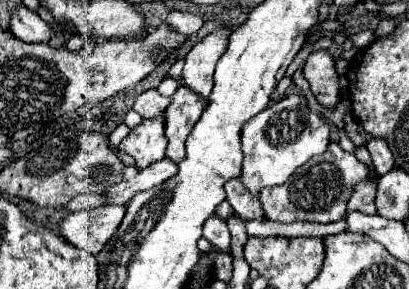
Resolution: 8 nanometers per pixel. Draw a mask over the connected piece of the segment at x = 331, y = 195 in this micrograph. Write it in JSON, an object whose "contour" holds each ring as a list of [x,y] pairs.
{"contour":[[[331,142],[321,158],[309,160],[305,166],[299,166],[289,182],[273,188],[261,190],[261,206],[269,220],[275,222],[337,222],[347,214],[347,202],[353,194],[357,182],[367,182],[371,178],[371,168],[355,158],[355,154],[345,152],[339,142]]]}

